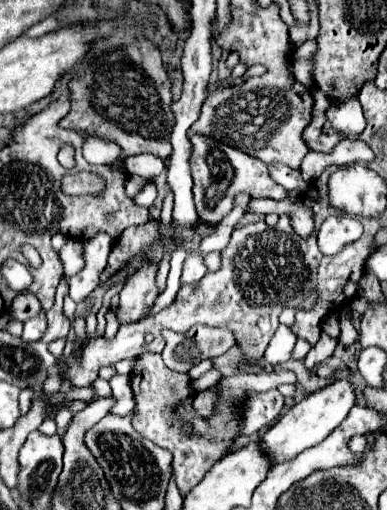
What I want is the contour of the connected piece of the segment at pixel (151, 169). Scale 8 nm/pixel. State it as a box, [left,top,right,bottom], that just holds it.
[124,155,164,181]

